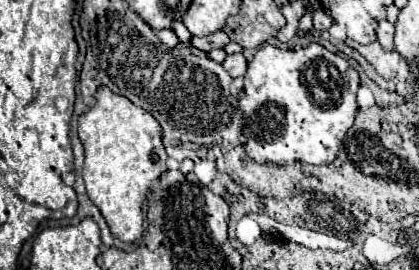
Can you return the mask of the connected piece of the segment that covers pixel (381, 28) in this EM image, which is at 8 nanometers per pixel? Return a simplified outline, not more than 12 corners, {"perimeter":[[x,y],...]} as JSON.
{"perimeter":[[378,22],[376,36],[384,50],[394,50],[394,24]]}

